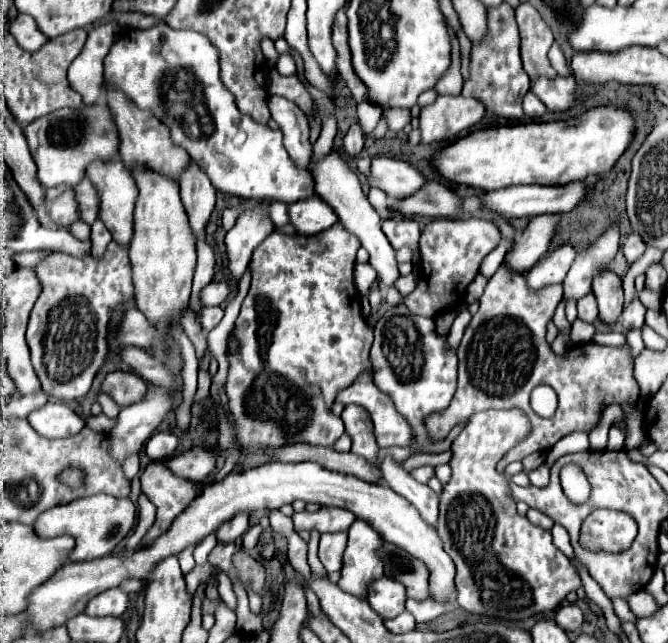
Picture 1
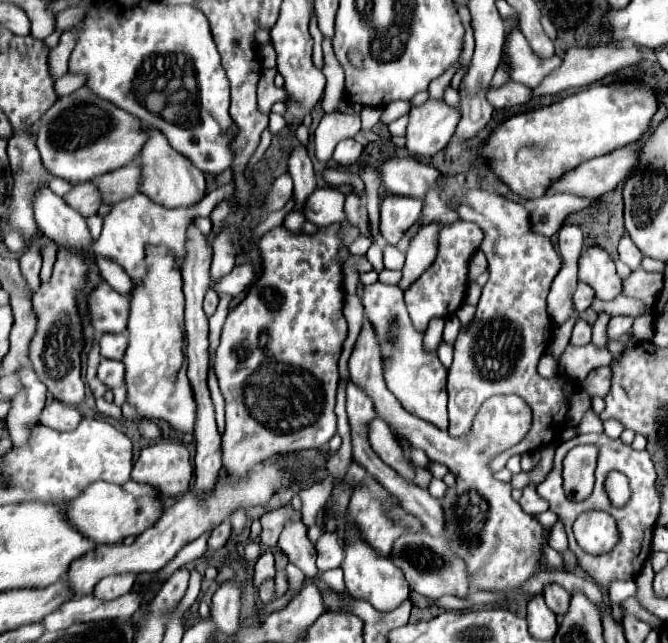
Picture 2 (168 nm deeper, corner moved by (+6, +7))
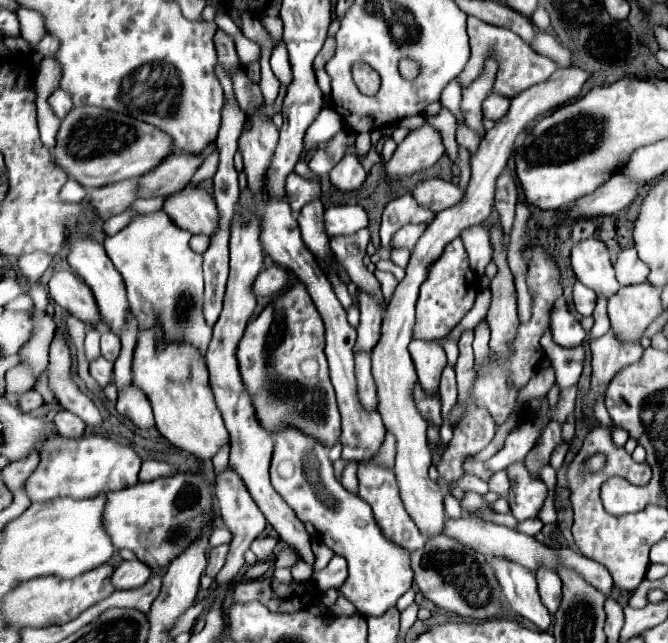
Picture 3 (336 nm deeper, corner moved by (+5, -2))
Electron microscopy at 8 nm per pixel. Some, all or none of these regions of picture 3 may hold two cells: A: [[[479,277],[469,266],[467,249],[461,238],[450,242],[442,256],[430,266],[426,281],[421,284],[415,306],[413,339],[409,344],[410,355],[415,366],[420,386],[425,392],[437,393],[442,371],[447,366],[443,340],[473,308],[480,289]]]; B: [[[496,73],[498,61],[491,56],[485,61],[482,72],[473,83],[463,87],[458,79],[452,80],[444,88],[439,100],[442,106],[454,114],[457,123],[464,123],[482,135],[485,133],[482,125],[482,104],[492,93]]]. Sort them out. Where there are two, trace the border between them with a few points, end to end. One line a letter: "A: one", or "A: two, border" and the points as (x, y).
A: two, border (413, 339), (438, 339), (440, 341)
B: two, border (462, 86), (458, 106), (464, 123)

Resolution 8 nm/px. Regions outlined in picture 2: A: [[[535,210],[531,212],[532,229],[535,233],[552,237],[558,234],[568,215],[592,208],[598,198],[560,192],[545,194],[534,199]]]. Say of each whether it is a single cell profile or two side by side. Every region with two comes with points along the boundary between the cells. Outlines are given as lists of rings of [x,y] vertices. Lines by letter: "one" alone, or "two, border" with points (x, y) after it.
A: one

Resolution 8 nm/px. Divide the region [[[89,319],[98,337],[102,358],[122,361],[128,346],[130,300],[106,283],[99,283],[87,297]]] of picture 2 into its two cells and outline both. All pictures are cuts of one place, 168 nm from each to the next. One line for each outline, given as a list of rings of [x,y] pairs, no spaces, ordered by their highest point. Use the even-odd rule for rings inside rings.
[[[99,283],[87,297],[89,319],[96,335],[127,333],[130,300],[106,283]]]
[[[105,333],[99,335],[100,355],[102,358],[122,361],[128,346],[127,333]]]

